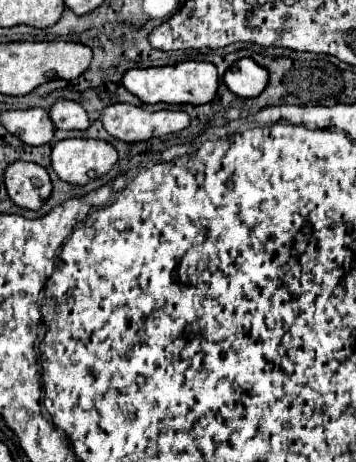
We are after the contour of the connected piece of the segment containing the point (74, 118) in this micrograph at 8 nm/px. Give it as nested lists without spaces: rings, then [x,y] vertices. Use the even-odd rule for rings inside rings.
[[[57,99],[49,107],[49,117],[55,125],[55,129],[87,129],[89,117],[85,109],[69,99]]]

